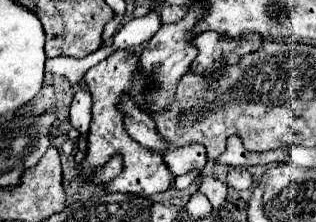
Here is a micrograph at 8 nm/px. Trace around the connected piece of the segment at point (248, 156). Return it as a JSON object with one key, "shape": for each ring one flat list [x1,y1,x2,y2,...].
{"shape":[[230,135,226,151,216,161,230,165,230,167,252,167,252,165,272,165,272,163,280,163,286,159,288,159,288,147,282,147,276,151,254,153,254,151,244,149,238,135]]}

